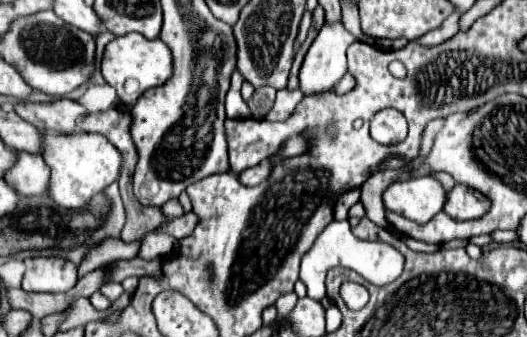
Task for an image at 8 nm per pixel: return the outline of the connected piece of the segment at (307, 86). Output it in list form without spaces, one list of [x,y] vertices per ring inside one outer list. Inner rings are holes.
[[[326,22],[322,26],[300,68],[300,88],[304,94],[332,90],[346,74],[346,48],[354,40],[342,22]]]

